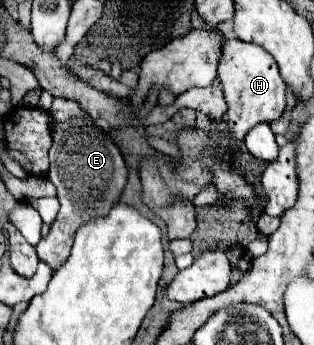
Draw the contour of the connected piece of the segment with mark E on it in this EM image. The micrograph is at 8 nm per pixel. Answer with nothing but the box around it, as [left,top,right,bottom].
[37,119,127,271]

